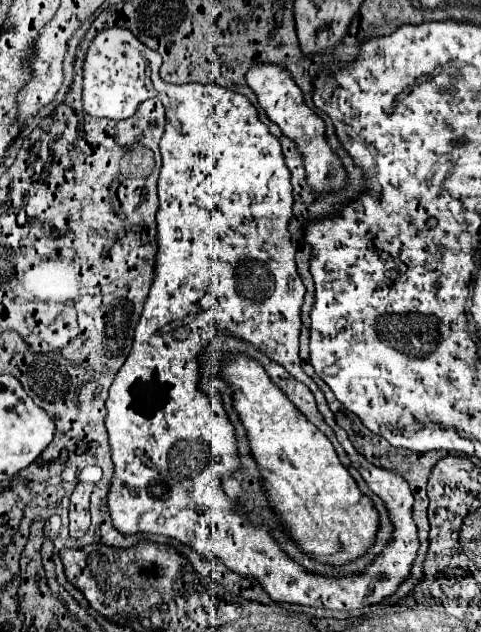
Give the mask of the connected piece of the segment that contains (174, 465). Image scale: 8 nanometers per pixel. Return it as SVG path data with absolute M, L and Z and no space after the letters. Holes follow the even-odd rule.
M111 28L111 30L103 30L95 40L93 44L89 46L87 50L87 56L85 56L85 66L83 66L83 108L87 114L91 116L101 116L101 118L111 118L111 120L125 120L125 118L132 117L137 106L151 98L151 96L159 96L165 110L167 110L167 124L165 124L165 132L163 132L163 138L159 142L159 148L161 148L161 156L163 156L163 168L161 168L161 174L159 174L159 212L157 212L157 236L159 236L159 254L157 254L157 266L155 266L155 278L153 278L153 286L149 290L149 296L147 296L147 302L145 302L145 308L143 308L143 314L141 314L141 320L135 328L135 340L133 340L133 348L125 360L125 364L121 366L121 370L117 372L111 388L109 388L109 398L107 398L107 420L105 420L105 426L107 426L107 432L109 432L109 446L111 446L111 460L113 460L113 478L111 478L111 486L109 486L109 492L107 492L107 508L111 512L111 522L115 526L115 530L119 530L123 536L131 536L131 534L155 534L155 536L169 536L185 546L191 546L199 556L203 558L211 558L211 556L217 556L231 572L243 576L243 578L253 578L267 594L273 602L289 602L289 604L299 604L299 606L313 606L313 608L329 608L329 610L357 610L357 608L365 608L365 606L373 606L373 604L381 604L383 600L387 600L389 596L393 596L399 586L411 576L411 566L413 566L413 560L417 556L417 550L419 550L419 534L417 534L417 526L413 522L413 494L411 494L411 488L407 486L407 480L403 476L397 476L393 472L387 472L383 468L375 468L373 464L369 464L361 454L355 452L353 444L347 440L347 434L337 426L335 422L335 416L331 416L331 410L325 402L325 396L323 392L317 388L317 384L301 370L301 362L299 362L299 330L301 330L301 318L299 318L299 312L301 312L301 304L303 304L303 294L305 294L305 286L295 270L295 248L291 244L291 236L287 232L287 224L289 224L289 218L291 218L291 206L293 206L293 186L291 186L291 174L289 174L289 168L285 166L285 160L283 160L283 152L281 152L281 144L279 140L269 132L269 128L259 120L257 116L257 110L255 106L241 94L233 92L233 90L227 90L227 88L221 88L217 84L181 84L181 86L175 86L175 84L165 84L159 80L159 66L161 66L161 56L153 50L149 50L145 44L141 44L131 30L127 28ZM225 326L233 336L237 334L239 338L251 342L255 348L259 348L263 354L267 354L271 360L275 360L277 364L281 364L293 378L297 378L299 382L307 384L307 388L313 392L315 400L317 400L317 408L319 412L323 414L325 422L333 428L337 440L341 442L341 446L345 448L345 452L349 454L353 466L361 472L361 476L365 478L365 482L369 484L371 490L375 490L387 504L387 510L389 510L389 516L391 516L391 522L395 526L395 536L393 536L393 542L383 550L383 554L379 558L375 558L373 566L367 568L365 574L361 576L351 576L351 578L323 578L323 576L313 576L309 572L305 572L297 562L293 562L289 556L285 556L281 550L277 550L277 544L273 542L273 538L269 536L269 532L261 526L255 526L249 518L245 516L235 516L231 512L231 508L235 506L235 500L229 498L223 488L221 488L221 474L233 474L237 468L239 468L239 456L237 456L237 448L235 448L235 432L227 420L227 414L221 406L221 400L217 398L217 394L213 396L207 396L203 392L197 390L197 362L195 362L195 356L197 354L191 354L193 348L201 350L207 346L207 342L213 338L213 328L221 328Z

